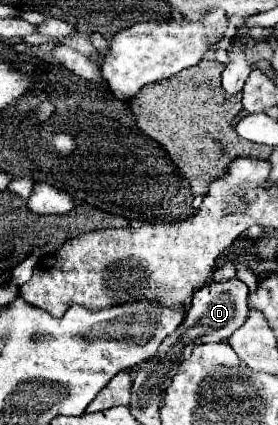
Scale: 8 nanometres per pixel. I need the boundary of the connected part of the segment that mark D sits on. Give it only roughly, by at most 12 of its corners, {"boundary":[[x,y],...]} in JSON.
{"boundary":[[215,283],[137,369],[133,399],[161,403],[199,343],[227,341],[249,313],[247,285]]}

